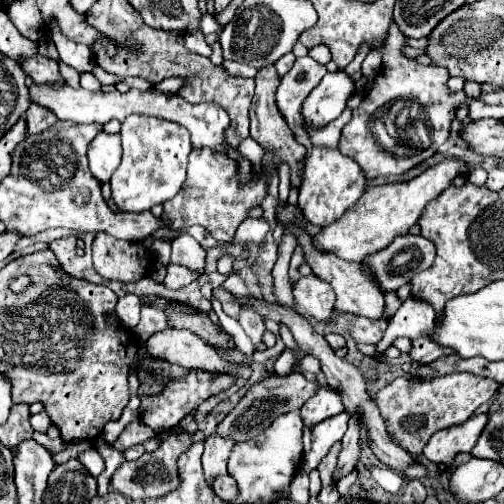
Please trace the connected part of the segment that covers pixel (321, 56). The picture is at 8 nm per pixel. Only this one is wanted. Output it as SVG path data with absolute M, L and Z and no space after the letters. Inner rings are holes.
M319 44L319 46L311 48L311 50L309 50L309 56L311 56L313 60L317 60L319 64L327 64L327 62L331 60L331 52L327 52L327 46L325 46L325 44Z

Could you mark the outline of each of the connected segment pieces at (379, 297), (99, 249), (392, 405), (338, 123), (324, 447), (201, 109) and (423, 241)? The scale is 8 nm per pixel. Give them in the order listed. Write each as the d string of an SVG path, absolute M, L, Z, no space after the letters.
M291 226L291 230L297 234L297 240L299 240L299 246L305 250L305 258L307 258L307 264L313 268L313 272L331 284L331 288L335 290L335 296L337 296L337 302L335 302L335 312L337 314L343 314L343 312L351 312L351 314L357 314L363 318L369 320L389 320L389 316L385 316L385 300L383 300L383 292L381 288L377 286L377 282L373 278L369 278L363 270L361 270L361 264L359 262L345 262L333 254L321 254L321 252L315 252L313 244L311 244L311 236L305 234L303 230Z
M99 232L93 240L93 264L105 280L135 282L150 273L153 266L153 239L127 241Z
M457 372L451 376L435 378L431 382L419 382L419 378L397 378L393 384L381 388L375 394L375 402L391 440L407 450L413 458L419 458L423 446L435 432L463 424L483 402L489 402L497 390L499 384L495 380Z
M346 108L337 120L333 120L331 124L327 124L325 128L309 132L309 138L311 138L313 146L315 144L325 144L325 148L337 148L337 140L341 136L341 128L347 124L349 118L351 118L351 109Z
M341 412L339 416L333 416L331 420L323 420L323 424L313 428L311 450L303 456L303 464L301 464L301 470L305 474L309 474L313 468L317 468L321 458L329 452L329 448L343 438L349 418L351 416L347 412Z
M31 84L29 86L29 96L31 102L49 108L59 120L71 120L77 124L89 124L89 122L99 122L105 124L113 118L117 118L119 122L123 122L129 114L147 114L147 116L159 116L171 122L177 122L181 126L185 126L191 134L191 144L193 148L201 148L201 146L209 146L211 150L225 154L227 152L227 142L225 142L225 130L229 126L229 116L223 108L219 108L219 104L187 104L183 98L175 96L175 94L161 94L155 88L147 90L147 92L139 92L139 90L129 90L127 94L119 94L119 92L89 92L83 88L71 88L71 86L55 86L55 84Z
M421 235L397 236L385 250L365 260L379 280L379 286L387 290L397 290L407 284L417 272L429 268L435 260L434 244Z

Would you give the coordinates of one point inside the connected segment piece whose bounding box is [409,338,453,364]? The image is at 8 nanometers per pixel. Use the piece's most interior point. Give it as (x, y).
(422, 351)

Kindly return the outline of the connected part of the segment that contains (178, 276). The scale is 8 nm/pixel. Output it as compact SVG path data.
M167 264L167 274L165 274L165 280L163 284L171 290L179 290L187 284L191 284L193 280L197 280L197 272L191 272L189 268L185 266L177 266L177 264Z

